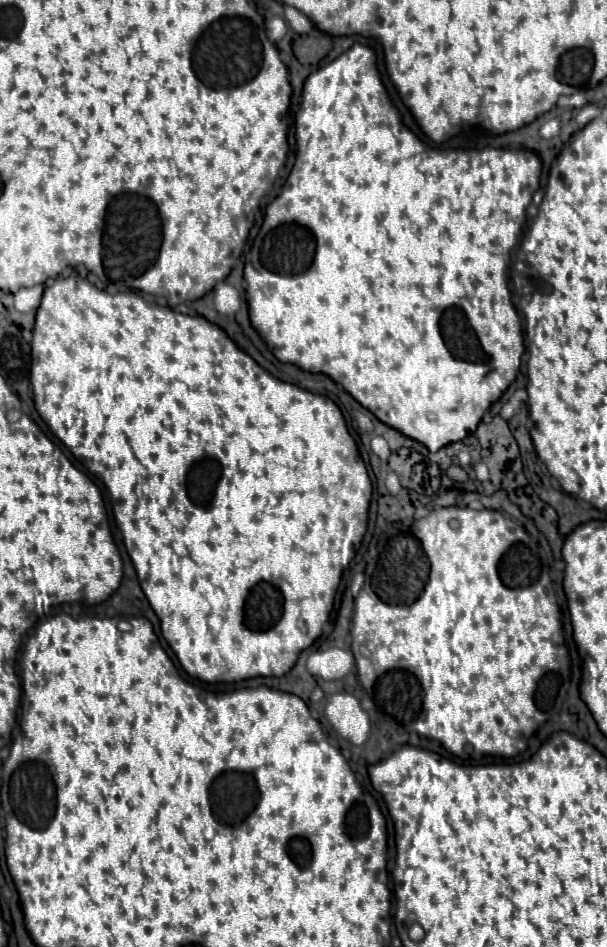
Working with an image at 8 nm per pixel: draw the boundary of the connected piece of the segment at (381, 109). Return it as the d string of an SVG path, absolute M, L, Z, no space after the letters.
M353 44L337 60L319 68L305 80L303 102L295 116L295 126L299 160L295 160L281 194L267 206L265 222L253 242L249 252L251 256L245 262L245 280L249 284L247 302L253 326L261 332L277 360L297 364L307 372L323 372L331 376L381 422L409 438L419 440L431 452L437 452L449 442L467 438L471 432L475 432L487 408L499 400L499 396L515 380L521 356L525 352L521 319L511 302L505 272L509 265L509 254L525 222L525 210L539 188L539 154L527 148L515 150L491 146L483 150L447 148L447 154L441 148L429 148L401 122L401 116L381 82L377 56L369 46L363 44Z

